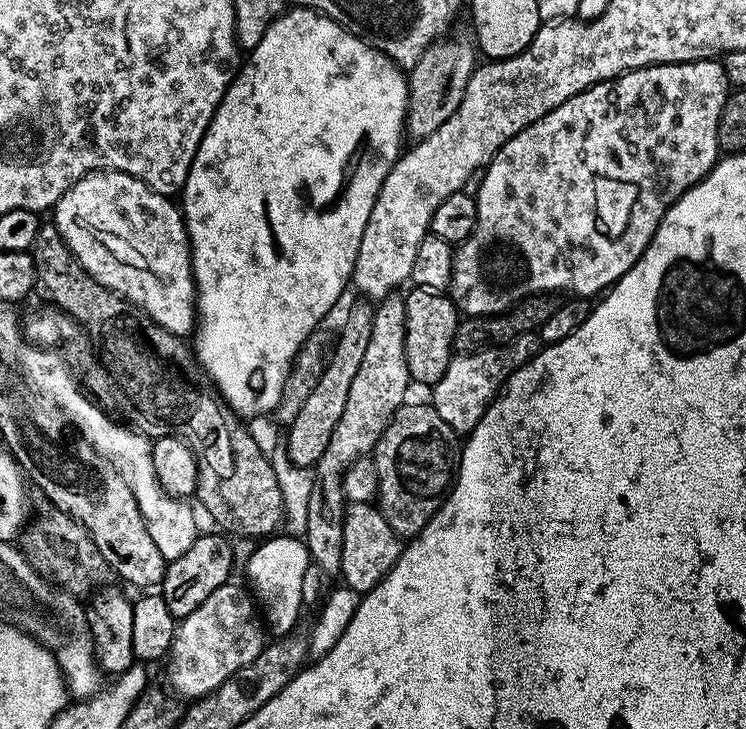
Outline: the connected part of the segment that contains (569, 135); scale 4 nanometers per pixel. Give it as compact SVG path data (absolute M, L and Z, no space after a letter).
M713 58L713 59L710 59L710 60L695 60L695 61L694 61L694 62L686 62L686 63L685 63L685 64L652 64L652 65L651 65L651 66L649 66L649 68L635 68L635 70L634 70L634 71L633 71L633 72L626 72L626 73L624 73L624 75L622 75L622 76L617 76L617 77L616 77L616 79L614 79L614 80L610 80L610 81L607 81L607 82L605 82L605 83L603 83L603 84L596 84L596 85L595 85L595 86L594 86L594 87L592 87L592 88L588 88L588 89L587 89L587 90L586 90L586 91L585 91L585 92L579 92L579 93L578 93L578 94L574 94L574 98L570 98L570 99L569 99L569 100L567 100L567 101L566 101L566 102L562 102L562 106L558 106L558 107L557 107L557 108L555 108L555 109L554 109L554 110L550 110L550 111L549 111L549 112L547 112L547 113L546 113L546 115L544 115L544 116L543 116L543 118L542 118L542 119L540 119L540 120L539 120L539 121L538 121L538 122L534 122L534 123L533 123L533 124L531 124L531 125L530 125L530 126L526 126L526 127L525 127L525 128L523 128L523 129L522 129L522 131L521 131L521 132L519 132L519 134L518 134L518 135L516 135L516 136L515 136L515 137L514 137L514 138L510 138L510 139L509 139L509 140L508 140L508 141L506 141L506 143L504 143L504 144L503 144L503 146L501 146L501 148L500 148L500 149L499 149L499 150L498 150L498 154L497 154L497 155L496 155L496 157L495 157L495 158L494 158L494 159L493 159L493 160L491 160L491 161L490 161L490 163L488 163L488 167L487 167L487 168L485 168L485 169L483 169L483 172L482 172L482 175L481 175L481 176L480 176L480 177L479 177L479 180L480 180L480 179L481 179L481 180L480 180L480 185L478 185L478 186L477 186L477 188L474 188L474 195L475 195L475 198L476 198L476 221L475 221L475 222L474 222L474 230L473 230L473 231L472 231L472 232L471 232L471 234L469 234L469 236L468 236L468 237L467 237L467 238L466 238L466 239L465 239L465 240L464 240L464 241L463 241L463 242L461 242L461 243L460 243L460 245L459 245L459 246L458 246L458 247L457 247L457 248L456 248L456 249L455 249L455 252L454 252L454 255L453 255L453 258L452 258L452 282L451 282L451 285L450 285L450 295L451 295L451 297L452 297L452 303L453 303L453 304L455 304L455 305L456 305L456 307L457 307L457 309L459 309L459 311L460 311L460 312L461 312L461 313L463 313L463 315L464 315L464 316L465 316L465 317L469 317L469 316L496 316L496 315L497 315L497 314L498 314L498 313L499 313L499 312L507 312L507 311L508 311L508 309L509 309L509 308L511 308L511 307L512 307L512 305L514 305L514 304L519 304L519 303L520 303L520 301L522 301L522 300L525 300L525 299L526 299L526 298L527 298L527 296L534 296L534 295L537 295L537 294L561 294L561 293L560 293L560 292L568 292L568 293L564 293L564 294L571 294L571 295L572 295L572 296L573 296L573 297L576 297L576 298L592 298L592 295L594 295L594 294L595 294L595 292L600 292L600 291L601 291L601 292L600 292L600 293L603 293L603 292L604 292L604 291L605 291L605 290L608 290L608 289L611 289L611 287L612 287L612 285L613 285L613 284L615 284L615 283L616 283L616 281L617 281L617 280L621 280L621 278L622 278L622 277L623 277L623 276L624 276L624 275L626 275L626 273L627 273L627 272L629 272L629 270L631 270L631 269L632 269L632 267L634 267L634 266L635 266L635 264L636 264L636 263L637 263L637 262L638 262L638 258L639 258L639 257L640 257L640 256L641 256L641 254L642 254L642 253L644 253L644 252L645 252L645 251L646 251L646 250L647 250L647 249L648 249L648 244L649 244L649 242L651 242L651 241L652 241L652 235L653 235L653 234L655 234L655 233L656 233L656 231L657 231L657 230L658 230L658 226L659 226L659 225L660 225L660 223L661 223L661 222L662 222L662 218L663 218L663 217L664 217L664 215L666 215L666 214L667 214L667 212L668 212L668 210L669 210L669 208L671 208L671 207L672 207L672 203L673 203L673 202L675 202L675 201L676 201L676 200L677 200L677 199L678 199L678 197L679 197L679 196L681 196L681 195L682 195L682 194L686 194L686 193L687 193L687 192L689 192L689 190L690 190L690 189L691 189L691 188L693 188L693 186L694 186L694 185L695 185L695 184L697 184L697 183L698 183L698 181L699 181L699 180L703 180L703 179L704 179L704 177L705 177L705 176L707 176L707 175L708 175L708 173L709 173L709 172L711 172L711 171L712 171L712 169L713 169L713 168L715 168L715 167L716 167L716 165L717 165L717 163L718 163L718 155L717 155L717 156L716 156L716 152L717 152L717 153L719 153L719 152L720 152L720 151L721 151L721 147L720 147L720 143L719 143L719 142L718 142L718 118L719 118L719 117L720 117L720 115L721 115L721 114L722 114L722 106L723 106L723 105L724 105L724 104L725 104L725 103L726 103L726 102L727 102L727 100L728 100L728 98L729 98L729 95L730 95L730 85L729 85L729 83L728 83L728 79L727 79L727 78L726 78L726 74L725 74L725 73L724 73L724 66L723 66L723 63L721 63L721 61L720 61L720 60L719 60L719 59L716 59L716 58Z

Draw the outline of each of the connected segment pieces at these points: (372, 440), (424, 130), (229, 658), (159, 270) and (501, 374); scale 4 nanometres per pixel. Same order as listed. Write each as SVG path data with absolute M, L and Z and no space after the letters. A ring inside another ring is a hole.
M393 294L384 297L375 305L372 313L370 343L362 357L362 366L350 382L350 395L346 398L346 410L330 434L330 443L322 458L314 465L314 490L310 490L310 507L306 509L306 522L302 529L302 539L308 548L311 563L324 573L325 577L340 576L342 566L342 530L346 499L343 478L356 460L367 457L382 438L392 416L406 403L410 377L406 366L404 349L404 327L406 326L406 306L404 296Z
M452 35L433 40L416 65L407 69L408 114L404 118L404 127L409 141L430 138L430 134L434 134L434 130L438 130L438 126L458 110L472 73L478 67L477 45L469 37L468 41L464 36Z
M235 582L218 586L218 590L214 590L214 594L210 594L210 598L206 598L206 602L194 610L194 614L183 617L177 623L170 659L167 661L171 691L177 697L210 695L214 689L222 686L222 682L226 682L226 678L230 678L230 674L254 662L254 658L258 658L260 651L266 647L266 632L258 609L251 595L241 588Z
M97 170L62 194L54 209L54 223L61 230L92 228L92 248L84 236L67 241L79 264L96 281L123 297L129 295L128 276L136 276L132 302L163 329L184 338L196 325L195 275L184 217L172 203L130 174Z
M522 332L516 339L500 348L453 355L446 374L442 374L442 378L431 389L432 407L456 433L471 433L492 405L493 397L499 393L504 381L510 379L513 372L518 371L530 359L537 344L536 332Z

